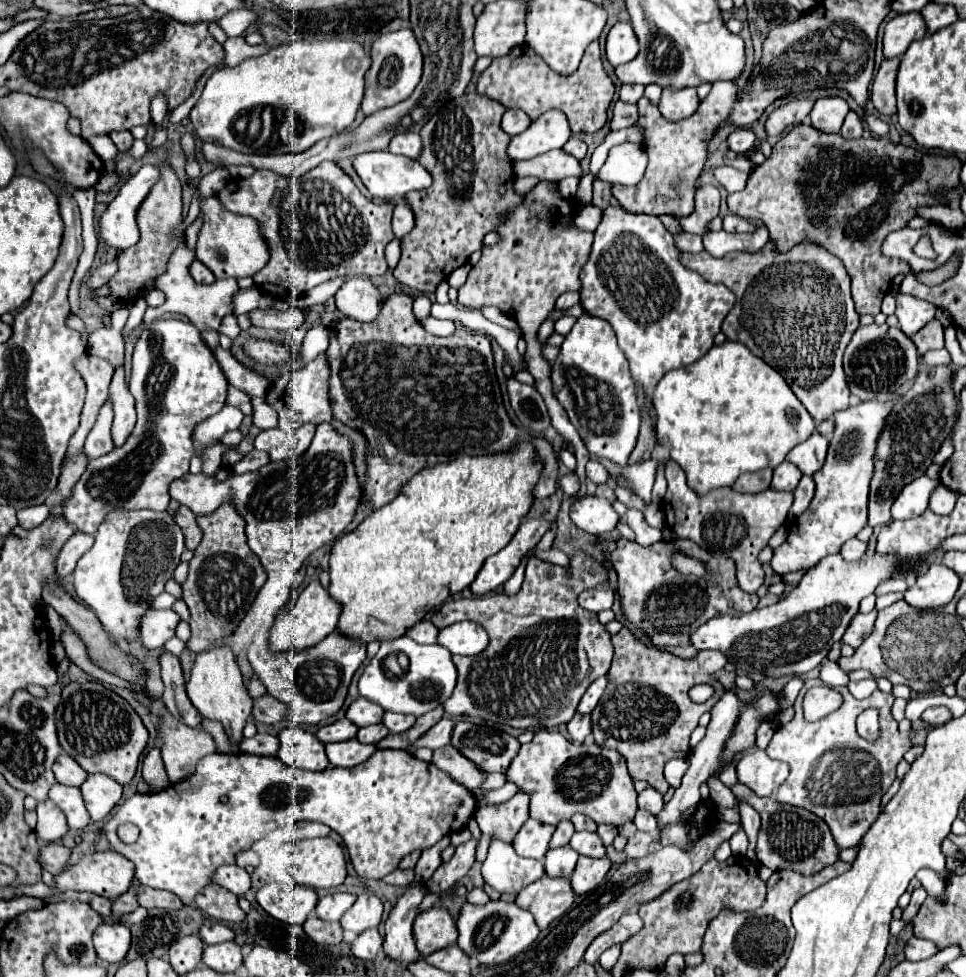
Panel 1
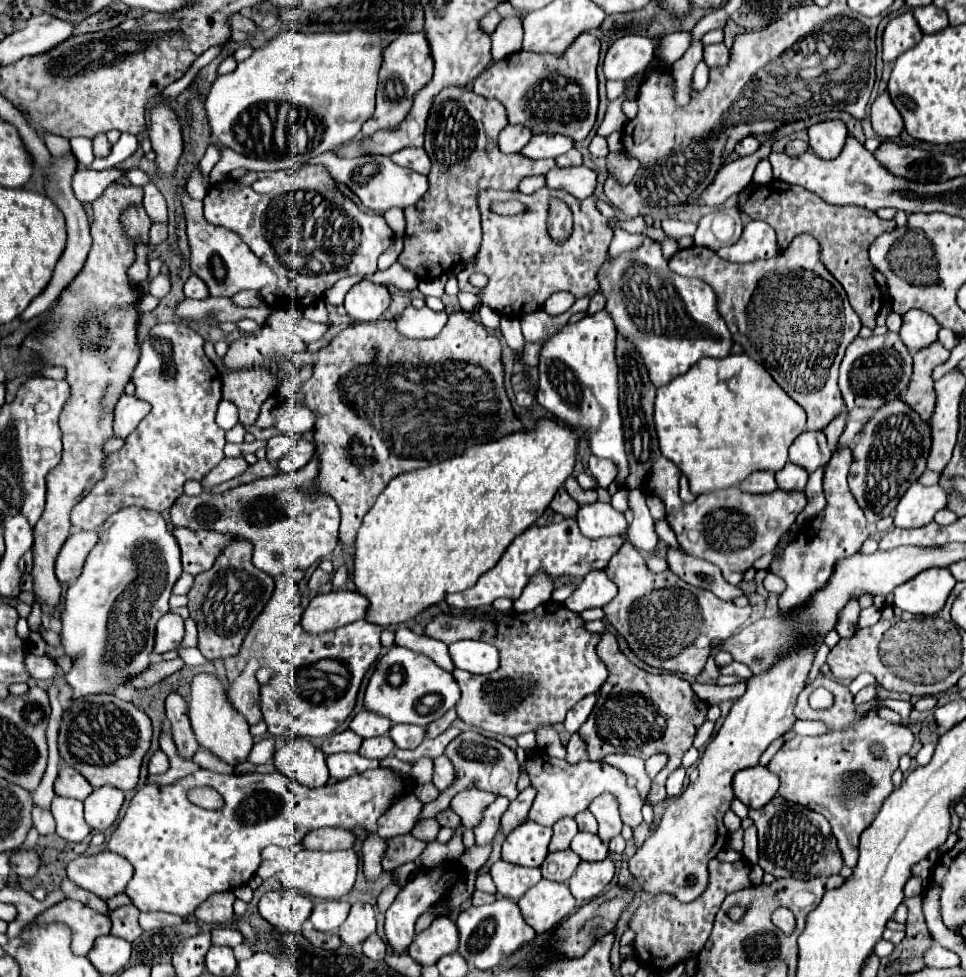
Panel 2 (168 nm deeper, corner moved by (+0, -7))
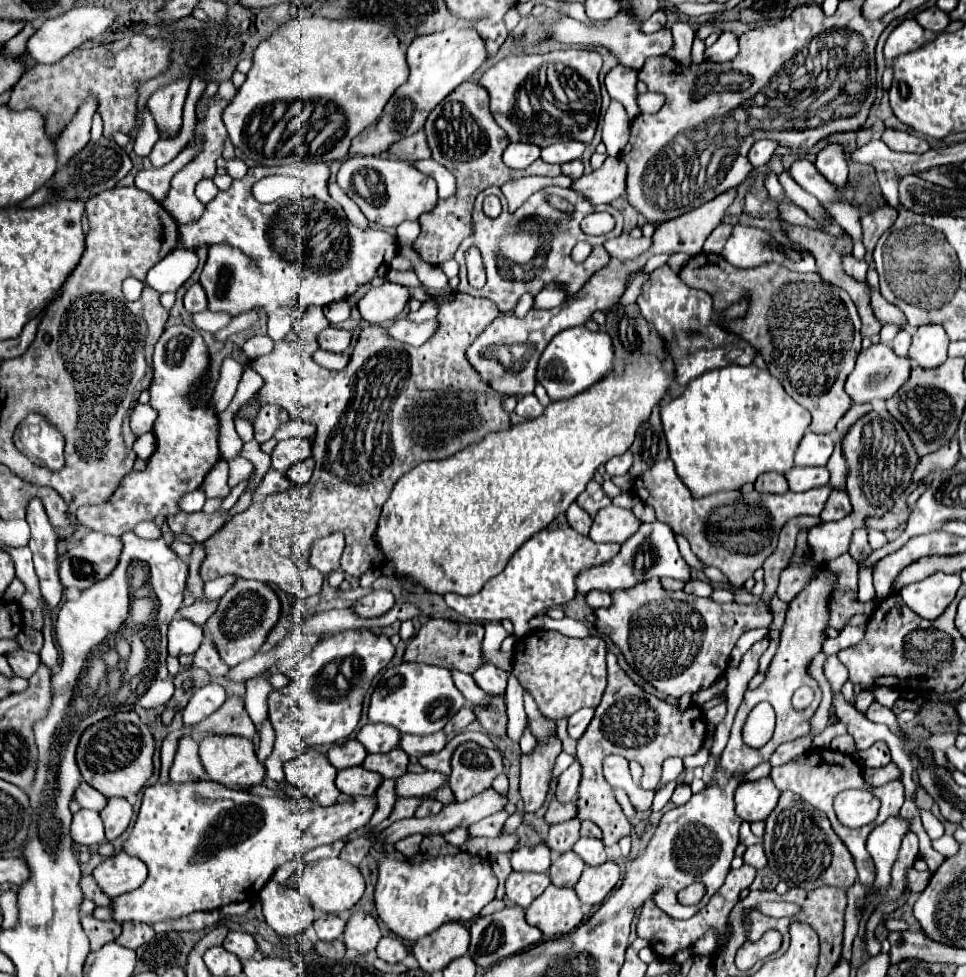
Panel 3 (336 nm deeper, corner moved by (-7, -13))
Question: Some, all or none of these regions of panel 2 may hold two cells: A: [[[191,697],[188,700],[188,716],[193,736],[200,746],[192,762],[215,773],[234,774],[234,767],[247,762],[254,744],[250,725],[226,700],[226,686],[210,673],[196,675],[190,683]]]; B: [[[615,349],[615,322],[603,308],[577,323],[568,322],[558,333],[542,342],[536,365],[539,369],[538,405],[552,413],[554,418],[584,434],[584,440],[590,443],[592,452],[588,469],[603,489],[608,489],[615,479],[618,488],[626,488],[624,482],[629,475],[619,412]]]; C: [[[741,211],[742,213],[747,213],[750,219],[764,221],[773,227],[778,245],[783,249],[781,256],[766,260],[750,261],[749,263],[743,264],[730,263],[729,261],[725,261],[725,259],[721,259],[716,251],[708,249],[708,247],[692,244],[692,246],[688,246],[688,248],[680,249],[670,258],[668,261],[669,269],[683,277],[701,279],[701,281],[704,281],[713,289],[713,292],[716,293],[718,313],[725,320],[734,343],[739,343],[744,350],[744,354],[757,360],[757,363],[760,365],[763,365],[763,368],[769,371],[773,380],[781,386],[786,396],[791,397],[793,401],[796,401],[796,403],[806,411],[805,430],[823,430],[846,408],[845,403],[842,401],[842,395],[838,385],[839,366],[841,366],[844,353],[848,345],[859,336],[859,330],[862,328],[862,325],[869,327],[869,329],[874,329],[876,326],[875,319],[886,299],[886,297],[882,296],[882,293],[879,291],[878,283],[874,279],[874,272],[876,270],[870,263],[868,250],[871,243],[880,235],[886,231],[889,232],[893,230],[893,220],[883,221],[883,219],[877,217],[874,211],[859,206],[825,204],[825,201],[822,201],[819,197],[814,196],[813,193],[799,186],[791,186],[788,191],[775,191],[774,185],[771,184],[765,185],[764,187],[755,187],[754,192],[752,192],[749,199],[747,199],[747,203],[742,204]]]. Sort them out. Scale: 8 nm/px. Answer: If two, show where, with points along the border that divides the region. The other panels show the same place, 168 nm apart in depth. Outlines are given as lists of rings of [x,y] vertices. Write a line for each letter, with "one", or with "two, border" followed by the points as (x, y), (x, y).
A: two, border (200, 748), (202, 747), (211, 752), (220, 760), (233, 767)
B: two, border (592, 455), (610, 458), (618, 468), (616, 478)
C: two, border (783, 249), (801, 233), (811, 235), (817, 242), (820, 262), (840, 284), (862, 324)

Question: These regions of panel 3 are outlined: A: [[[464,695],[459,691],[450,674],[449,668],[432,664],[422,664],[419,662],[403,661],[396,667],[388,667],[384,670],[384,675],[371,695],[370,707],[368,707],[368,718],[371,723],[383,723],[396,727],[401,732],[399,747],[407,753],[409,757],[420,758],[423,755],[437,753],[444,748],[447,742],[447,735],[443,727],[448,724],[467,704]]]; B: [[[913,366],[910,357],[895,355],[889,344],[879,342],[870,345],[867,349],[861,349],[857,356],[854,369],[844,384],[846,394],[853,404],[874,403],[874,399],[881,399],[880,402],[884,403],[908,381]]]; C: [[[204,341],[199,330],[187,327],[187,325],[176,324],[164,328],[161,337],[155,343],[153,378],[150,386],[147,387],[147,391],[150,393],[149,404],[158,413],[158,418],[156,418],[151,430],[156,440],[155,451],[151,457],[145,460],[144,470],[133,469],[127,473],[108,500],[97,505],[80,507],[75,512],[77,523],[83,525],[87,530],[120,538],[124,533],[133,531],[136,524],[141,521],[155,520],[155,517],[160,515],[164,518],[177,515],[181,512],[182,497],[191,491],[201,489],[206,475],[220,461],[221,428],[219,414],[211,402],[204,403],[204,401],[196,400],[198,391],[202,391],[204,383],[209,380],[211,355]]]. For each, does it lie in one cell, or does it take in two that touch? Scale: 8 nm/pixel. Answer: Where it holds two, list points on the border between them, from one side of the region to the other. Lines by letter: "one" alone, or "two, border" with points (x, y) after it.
A: two, border (442, 730), (440, 729), (429, 734), (401, 734)
B: one
C: one

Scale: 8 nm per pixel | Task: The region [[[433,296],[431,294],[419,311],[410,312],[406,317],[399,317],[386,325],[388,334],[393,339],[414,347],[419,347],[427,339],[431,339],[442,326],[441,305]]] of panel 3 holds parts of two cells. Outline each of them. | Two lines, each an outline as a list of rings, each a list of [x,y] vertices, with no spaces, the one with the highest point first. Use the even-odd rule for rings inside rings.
[[[431,294],[430,298],[421,305],[419,311],[410,312],[407,317],[417,322],[440,317],[441,305],[439,305],[439,302],[433,296]]]
[[[407,316],[399,317],[397,320],[386,325],[388,334],[401,343],[419,347],[427,339],[431,339],[441,328],[440,317],[427,319],[422,322],[412,321]]]

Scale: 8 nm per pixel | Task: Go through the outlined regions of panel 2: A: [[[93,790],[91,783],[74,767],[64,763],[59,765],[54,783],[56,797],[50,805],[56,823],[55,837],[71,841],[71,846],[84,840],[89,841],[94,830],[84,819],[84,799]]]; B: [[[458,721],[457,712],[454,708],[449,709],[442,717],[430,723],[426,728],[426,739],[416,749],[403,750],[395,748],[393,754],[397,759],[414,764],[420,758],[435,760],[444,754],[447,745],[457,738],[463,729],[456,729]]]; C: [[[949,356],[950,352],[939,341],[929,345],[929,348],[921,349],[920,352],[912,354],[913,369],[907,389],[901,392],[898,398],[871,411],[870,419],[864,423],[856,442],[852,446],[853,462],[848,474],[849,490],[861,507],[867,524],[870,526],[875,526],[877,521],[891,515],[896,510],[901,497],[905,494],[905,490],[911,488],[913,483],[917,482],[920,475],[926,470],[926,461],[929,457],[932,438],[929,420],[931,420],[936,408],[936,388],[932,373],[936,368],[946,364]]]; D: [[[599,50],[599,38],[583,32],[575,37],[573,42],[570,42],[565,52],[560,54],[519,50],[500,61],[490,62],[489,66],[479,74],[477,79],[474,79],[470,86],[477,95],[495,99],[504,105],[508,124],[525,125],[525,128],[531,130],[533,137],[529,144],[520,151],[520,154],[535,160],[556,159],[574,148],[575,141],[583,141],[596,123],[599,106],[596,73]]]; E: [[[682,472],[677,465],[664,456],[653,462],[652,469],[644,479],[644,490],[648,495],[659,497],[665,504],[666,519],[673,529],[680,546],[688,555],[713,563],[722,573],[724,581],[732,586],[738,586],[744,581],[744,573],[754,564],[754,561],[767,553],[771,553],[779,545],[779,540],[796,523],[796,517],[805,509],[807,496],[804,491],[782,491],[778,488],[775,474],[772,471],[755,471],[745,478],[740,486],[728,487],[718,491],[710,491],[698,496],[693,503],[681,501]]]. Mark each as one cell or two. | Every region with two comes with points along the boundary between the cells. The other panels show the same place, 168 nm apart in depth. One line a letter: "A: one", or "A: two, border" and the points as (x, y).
A: two, border (56, 796), (77, 798), (83, 801)
B: two, border (454, 725), (449, 726), (433, 738), (426, 738)
C: two, border (897, 399), (904, 402), (919, 417), (928, 422)
D: two, border (533, 136), (542, 133), (559, 133), (569, 136), (574, 141)
E: two, border (739, 488), (751, 493), (770, 492), (778, 488)

